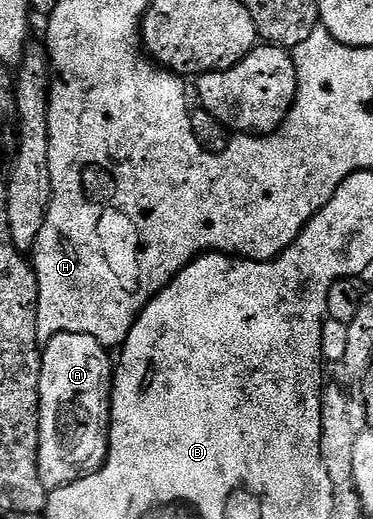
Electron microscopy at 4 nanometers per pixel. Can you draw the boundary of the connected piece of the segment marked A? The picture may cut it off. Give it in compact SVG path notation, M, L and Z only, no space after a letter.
M60 333L49 341L44 342L41 351L41 374L39 375L39 483L43 483L46 491L52 491L75 483L85 476L90 468L89 460L93 453L73 433L61 430L61 420L68 409L77 409L77 413L85 421L97 421L108 418L110 405L113 400L113 375L115 372L114 358L109 358L110 350L100 345L91 335L75 335L74 333Z

